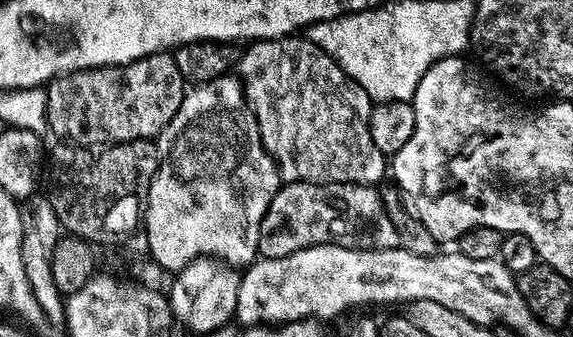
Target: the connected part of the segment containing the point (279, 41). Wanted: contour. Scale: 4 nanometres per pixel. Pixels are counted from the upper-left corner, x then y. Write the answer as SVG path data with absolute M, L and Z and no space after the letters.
M301 35L254 41L237 60L235 73L257 120L263 147L280 169L282 182L382 184L387 157L371 139L369 116L374 102L315 43Z

